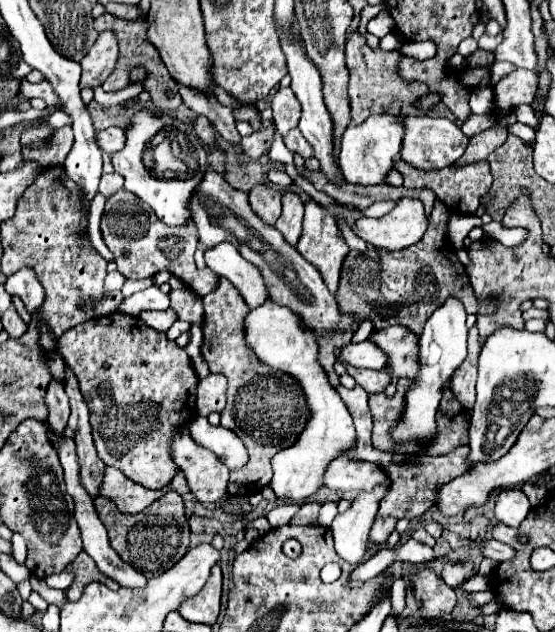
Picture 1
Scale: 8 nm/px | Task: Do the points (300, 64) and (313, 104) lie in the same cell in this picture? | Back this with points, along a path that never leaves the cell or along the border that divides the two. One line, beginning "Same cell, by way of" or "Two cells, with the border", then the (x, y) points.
Same cell, by way of (313, 102)

